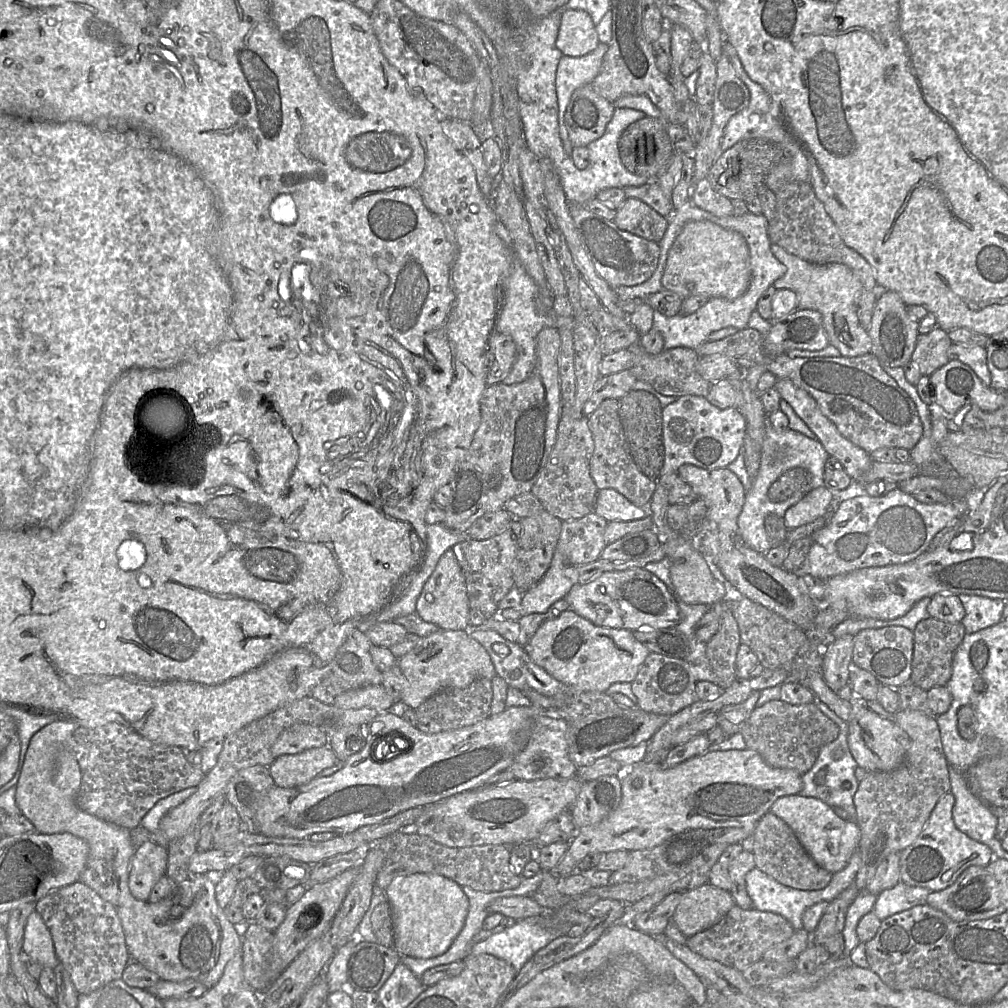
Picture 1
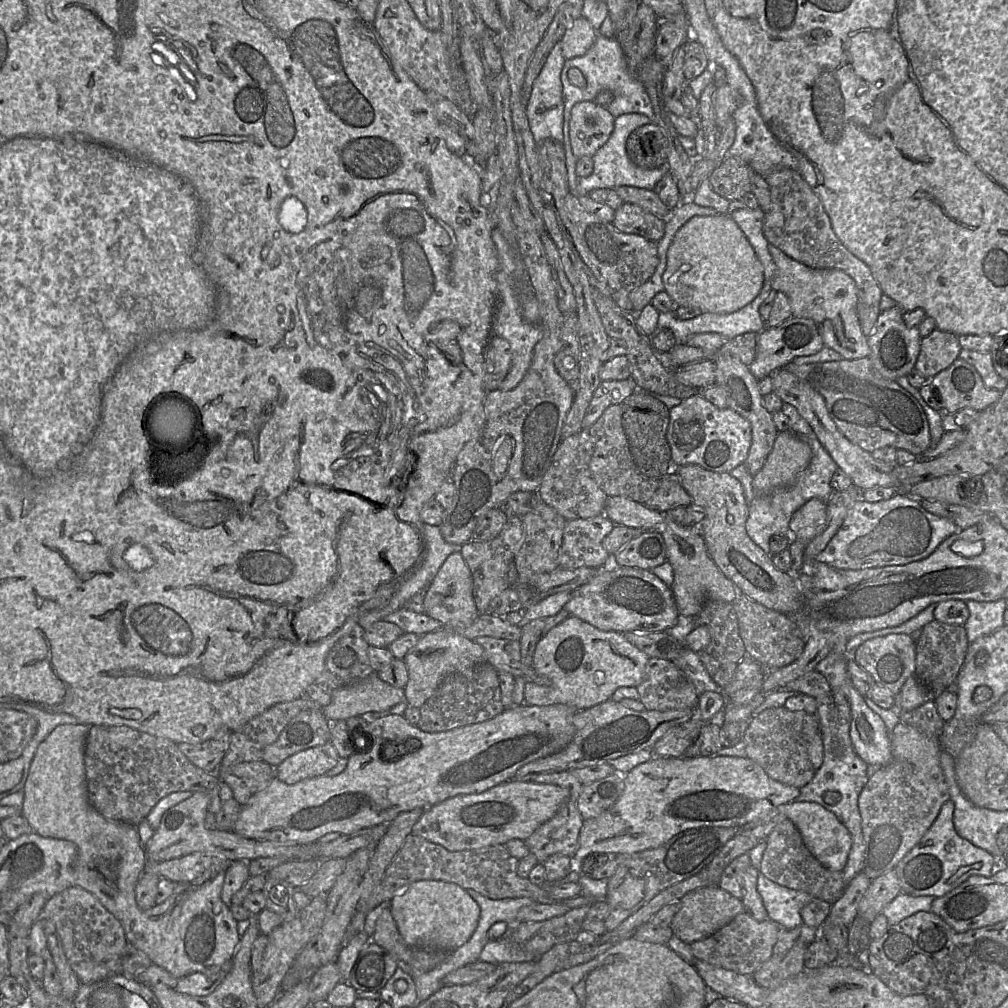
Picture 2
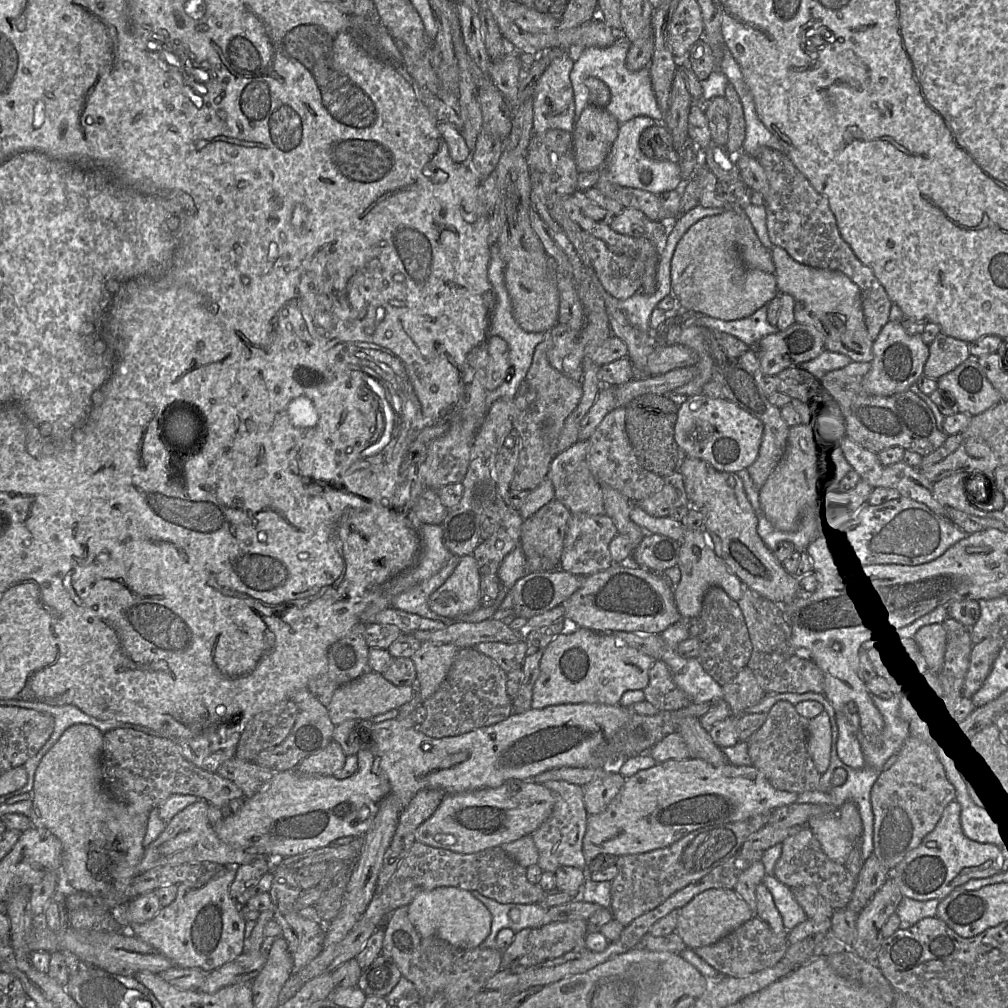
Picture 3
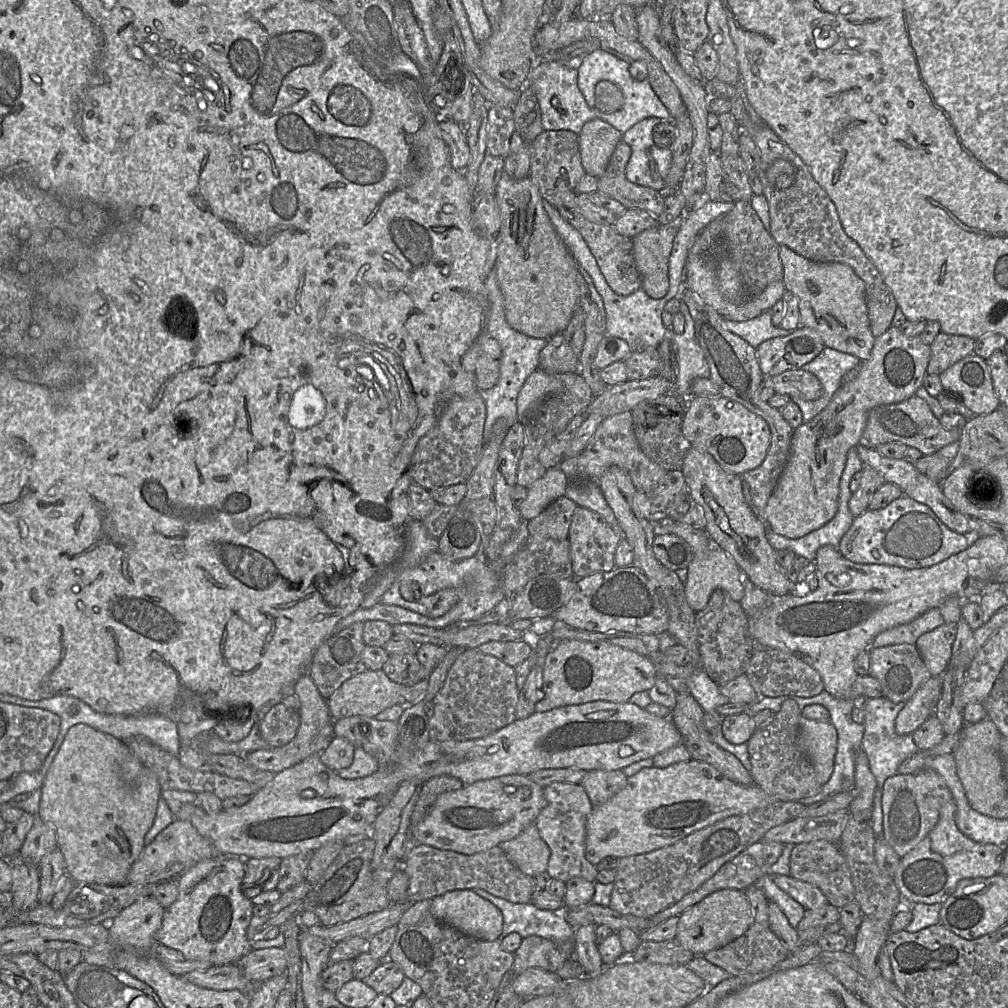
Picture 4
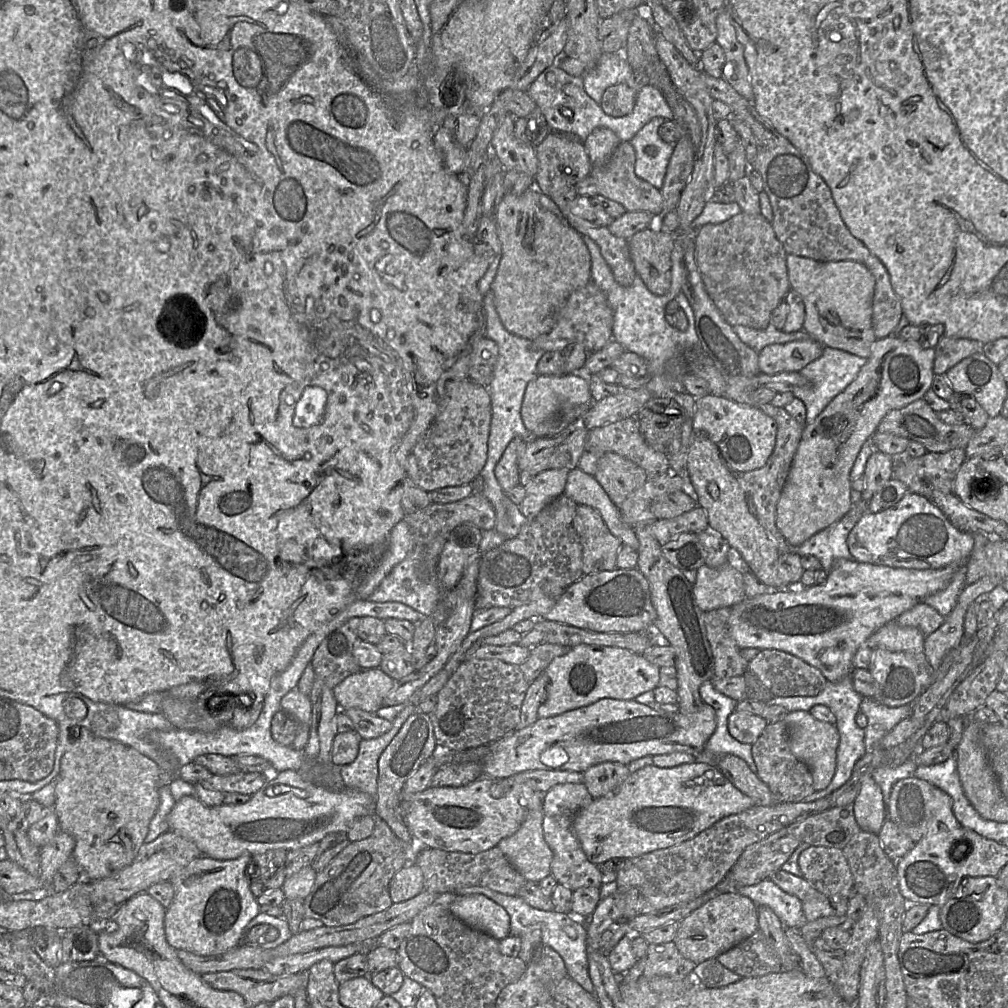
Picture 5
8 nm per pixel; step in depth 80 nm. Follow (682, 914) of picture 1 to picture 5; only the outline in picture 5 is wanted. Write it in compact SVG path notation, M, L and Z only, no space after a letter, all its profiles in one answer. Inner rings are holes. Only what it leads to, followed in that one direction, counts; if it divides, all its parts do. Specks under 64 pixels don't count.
M738 891L722 892L680 922L674 942L683 957L699 964L708 959L716 959L720 954L750 937L758 929L756 904Z

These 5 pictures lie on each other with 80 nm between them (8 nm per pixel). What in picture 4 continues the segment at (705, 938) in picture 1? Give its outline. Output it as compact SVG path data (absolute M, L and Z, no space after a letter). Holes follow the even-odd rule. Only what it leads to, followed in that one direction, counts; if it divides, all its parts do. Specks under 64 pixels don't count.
M755 922L742 936L722 948L701 955L710 963L732 976L756 974L771 970L789 956L790 952L770 928Z

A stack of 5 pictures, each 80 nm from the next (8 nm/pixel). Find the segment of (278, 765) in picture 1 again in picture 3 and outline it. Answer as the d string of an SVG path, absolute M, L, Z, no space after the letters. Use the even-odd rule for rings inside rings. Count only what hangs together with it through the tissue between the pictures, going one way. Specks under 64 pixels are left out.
M332 740L325 748L300 761L294 770L301 775L331 776L344 767L346 757L342 747Z

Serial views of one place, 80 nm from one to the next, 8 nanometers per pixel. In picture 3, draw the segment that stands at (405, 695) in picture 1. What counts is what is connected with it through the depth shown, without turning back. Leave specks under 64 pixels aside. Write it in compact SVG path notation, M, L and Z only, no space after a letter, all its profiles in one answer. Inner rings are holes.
M422 642L411 659L416 668L416 694L422 703L439 689L460 648L453 644Z

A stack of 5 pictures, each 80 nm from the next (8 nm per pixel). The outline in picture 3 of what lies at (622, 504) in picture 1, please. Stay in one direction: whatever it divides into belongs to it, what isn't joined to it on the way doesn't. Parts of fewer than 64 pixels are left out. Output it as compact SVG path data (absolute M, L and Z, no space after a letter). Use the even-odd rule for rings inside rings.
M633 503L630 511L631 520L643 528L646 533L660 534L670 537L679 543L684 538L686 527L682 522L670 517L654 517L646 513L639 505Z

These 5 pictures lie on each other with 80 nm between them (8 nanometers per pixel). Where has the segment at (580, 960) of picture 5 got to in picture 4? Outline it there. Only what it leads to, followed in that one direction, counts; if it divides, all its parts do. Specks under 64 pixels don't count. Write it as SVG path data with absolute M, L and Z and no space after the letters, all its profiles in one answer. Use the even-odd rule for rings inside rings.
M472 889L477 895L493 903L503 915L503 930L497 941L510 933L518 933L523 938L539 936L556 944L575 941L579 927L571 927L561 911L549 911L537 908L531 903L513 903L496 897L480 889Z

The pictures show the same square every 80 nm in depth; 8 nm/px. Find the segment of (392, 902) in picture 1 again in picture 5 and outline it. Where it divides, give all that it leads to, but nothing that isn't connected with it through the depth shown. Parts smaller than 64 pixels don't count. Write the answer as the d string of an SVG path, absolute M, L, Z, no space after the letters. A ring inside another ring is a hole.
M456 895L450 911L471 928L487 933L498 941L510 935L508 912L484 895Z

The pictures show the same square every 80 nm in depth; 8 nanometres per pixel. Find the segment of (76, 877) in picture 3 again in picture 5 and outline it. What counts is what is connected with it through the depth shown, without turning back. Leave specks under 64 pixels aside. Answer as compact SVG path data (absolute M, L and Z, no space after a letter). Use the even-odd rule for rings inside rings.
M75 725L70 728L68 749L61 758L55 779L52 809L57 815L59 830L75 840L71 857L82 872L82 880L109 877L133 862L159 805L159 772L153 760L119 741L95 736L86 727Z

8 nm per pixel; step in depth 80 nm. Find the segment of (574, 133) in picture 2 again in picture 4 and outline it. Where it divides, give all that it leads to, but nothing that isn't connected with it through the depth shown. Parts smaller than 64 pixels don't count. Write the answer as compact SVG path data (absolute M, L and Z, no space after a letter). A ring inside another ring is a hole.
M599 118L583 125L578 134L578 143L582 166L586 174L599 178L605 173L621 136L621 132Z

